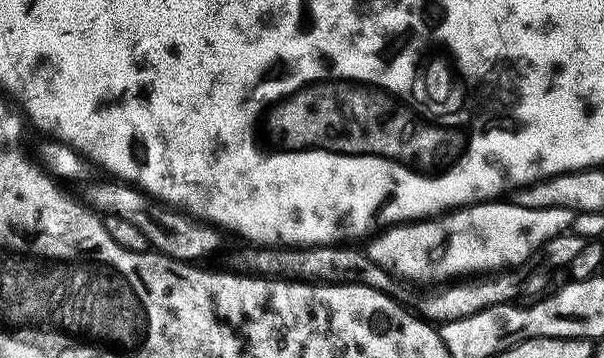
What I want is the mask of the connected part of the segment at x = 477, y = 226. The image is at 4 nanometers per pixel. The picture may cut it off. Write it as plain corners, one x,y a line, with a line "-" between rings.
488,202
456,208
429,220
393,224
366,241
365,253
389,275
408,285
443,286
456,278
502,273
534,257
547,240
566,233
575,213
569,208
544,208
514,202

